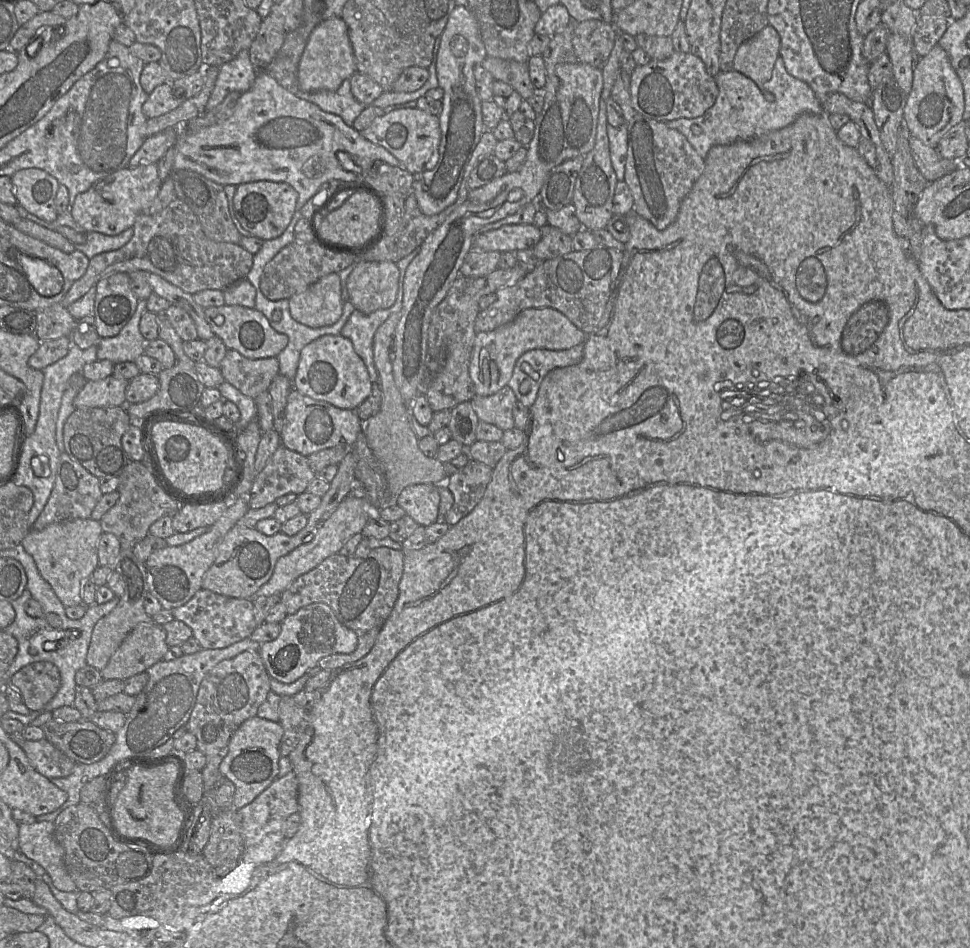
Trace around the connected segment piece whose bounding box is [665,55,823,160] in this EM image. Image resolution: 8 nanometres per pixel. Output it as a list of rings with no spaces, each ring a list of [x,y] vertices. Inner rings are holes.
[[[781,55],[775,62],[771,79],[762,85],[757,85],[735,70],[720,72],[715,81],[718,96],[714,105],[702,116],[665,122],[670,128],[682,133],[703,160],[713,146],[732,144],[739,140],[748,141],[779,130],[789,126],[802,113],[823,113],[821,103],[811,87],[787,72]]]

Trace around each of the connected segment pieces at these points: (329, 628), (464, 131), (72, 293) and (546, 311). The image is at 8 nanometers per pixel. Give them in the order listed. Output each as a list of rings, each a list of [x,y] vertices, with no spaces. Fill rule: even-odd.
[[[315,603],[286,616],[279,636],[261,644],[259,654],[271,678],[290,684],[317,666],[320,659],[333,654],[352,653],[357,645],[358,638],[354,631],[342,625],[328,605]]]
[[[456,6],[441,36],[436,60],[439,86],[444,90],[440,120],[439,160],[435,168],[415,175],[412,193],[425,215],[436,215],[453,205],[459,194],[472,153],[487,131],[482,117],[482,101],[474,78],[474,68],[487,57],[480,27],[468,7]]]
[[[178,198],[156,214],[140,214],[133,225],[133,236],[127,244],[117,250],[103,252],[90,259],[85,274],[76,280],[60,302],[68,308],[83,297],[103,278],[113,273],[131,273],[144,270],[155,273],[183,291],[194,295],[202,290],[224,290],[233,283],[246,279],[253,265],[253,254],[239,244],[217,242],[206,236],[193,210]]]
[[[529,308],[493,331],[476,333],[469,364],[476,396],[490,396],[506,386],[517,359],[523,353],[533,349],[566,350],[585,343],[586,340],[587,335],[583,331],[553,308]]]

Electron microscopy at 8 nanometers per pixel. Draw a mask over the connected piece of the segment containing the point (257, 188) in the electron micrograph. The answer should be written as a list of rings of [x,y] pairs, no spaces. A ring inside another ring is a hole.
[[[256,181],[240,184],[234,194],[234,209],[241,225],[254,237],[271,240],[281,236],[289,226],[296,210],[298,192],[288,183]]]

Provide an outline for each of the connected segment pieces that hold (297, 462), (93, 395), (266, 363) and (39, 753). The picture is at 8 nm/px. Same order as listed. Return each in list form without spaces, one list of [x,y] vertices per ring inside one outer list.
[[[281,445],[254,479],[249,507],[259,509],[286,494],[301,494],[315,478],[307,456]]]
[[[113,374],[98,381],[86,381],[74,398],[75,408],[125,406],[129,381]]]
[[[228,349],[219,369],[226,382],[255,399],[268,390],[279,373],[279,361],[277,357],[249,359]]]
[[[45,738],[38,741],[26,740],[21,748],[33,768],[48,779],[64,778],[73,772],[75,761]]]

